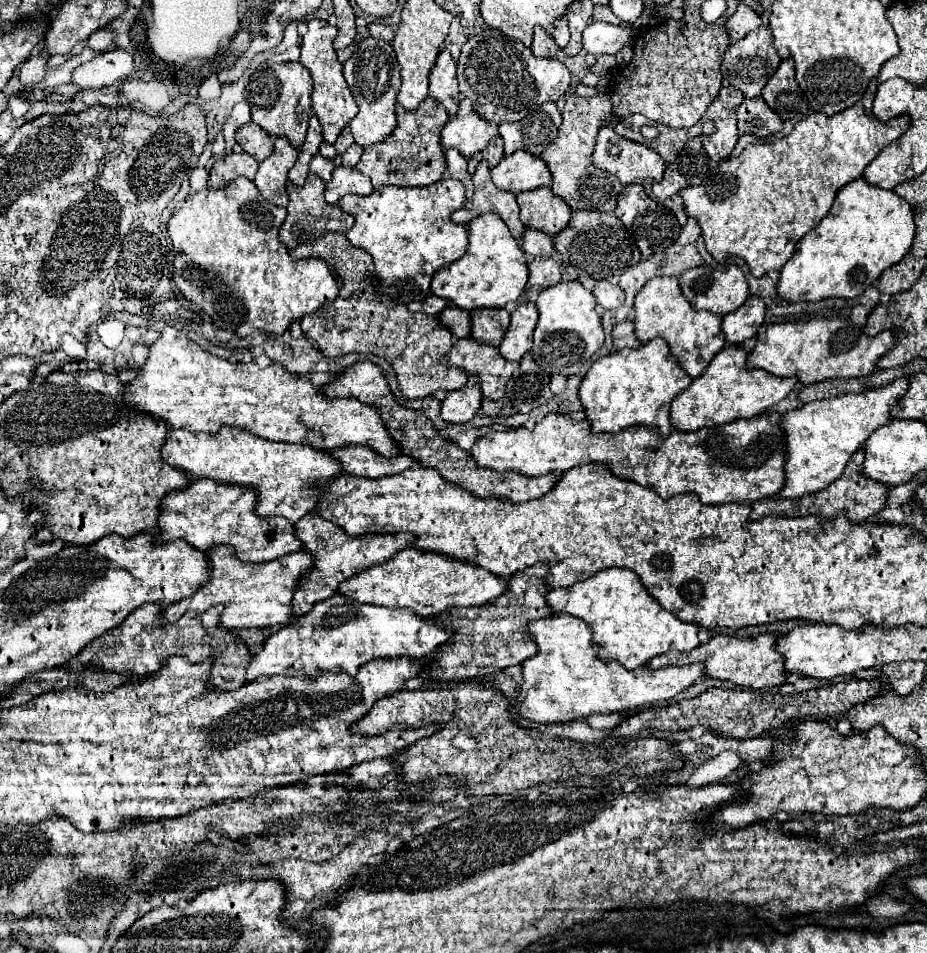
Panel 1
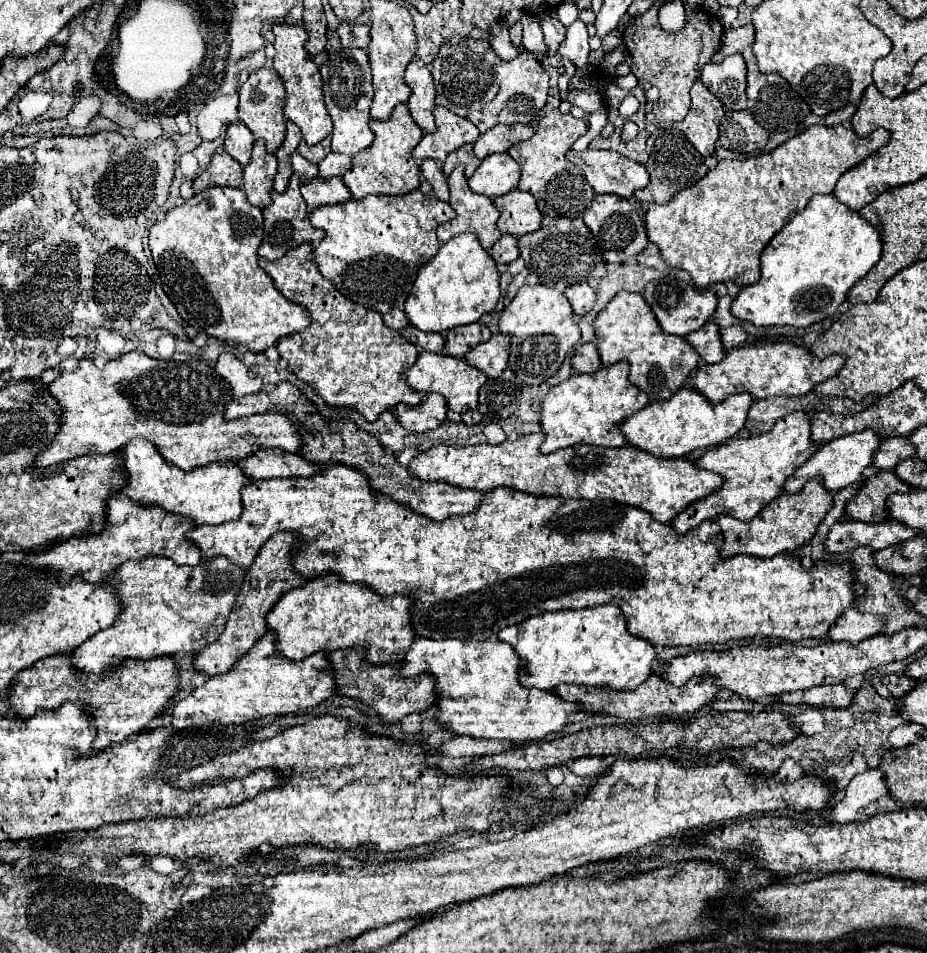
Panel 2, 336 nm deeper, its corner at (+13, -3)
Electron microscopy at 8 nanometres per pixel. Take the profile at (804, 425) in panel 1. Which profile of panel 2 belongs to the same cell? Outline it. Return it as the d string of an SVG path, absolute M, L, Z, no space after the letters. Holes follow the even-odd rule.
M795 410L787 414L787 418L775 422L771 432L749 436L749 438L731 438L711 450L707 450L699 460L697 466L705 470L719 472L725 478L721 490L713 492L711 496L693 502L687 510L683 510L671 526L677 534L683 534L695 526L699 526L707 518L715 518L719 514L731 514L739 520L755 518L773 498L783 492L783 484L787 478L795 474L803 462L807 462L823 444L811 440L811 414L803 410Z

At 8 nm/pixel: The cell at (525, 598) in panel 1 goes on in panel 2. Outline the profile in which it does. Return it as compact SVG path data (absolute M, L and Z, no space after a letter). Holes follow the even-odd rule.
M363 648L333 650L333 652L329 652L329 660L335 670L337 694L363 700L387 722L399 722L403 716L413 714L413 712L421 714L421 712L429 710L429 706L435 704L435 700L437 700L439 692L435 690L435 676L429 672L423 672L413 678L405 678L403 674L399 674L399 668L403 666L403 662L371 664L371 662L367 662Z

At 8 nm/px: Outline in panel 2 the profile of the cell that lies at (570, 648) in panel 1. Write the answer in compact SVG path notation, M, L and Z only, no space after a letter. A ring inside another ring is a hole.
M417 636L411 650L405 656L401 674L417 676L429 672L437 678L441 708L439 724L455 734L471 738L497 738L513 742L541 740L547 734L561 732L571 716L583 710L579 702L567 702L557 698L551 690L525 688L519 682L521 658L511 644L503 640L431 640Z

